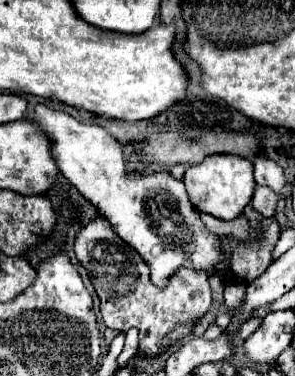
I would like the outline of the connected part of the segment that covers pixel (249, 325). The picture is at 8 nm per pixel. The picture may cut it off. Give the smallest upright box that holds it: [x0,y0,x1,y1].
[237,318,262,340]

